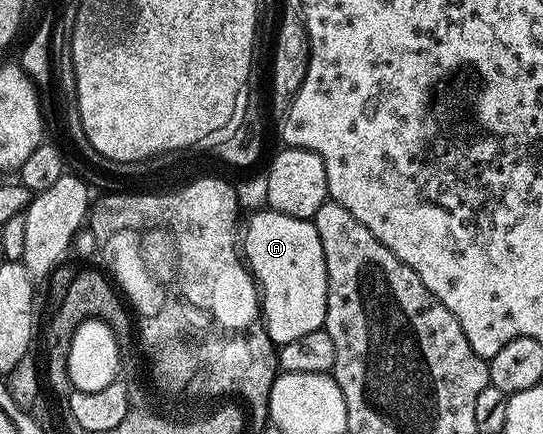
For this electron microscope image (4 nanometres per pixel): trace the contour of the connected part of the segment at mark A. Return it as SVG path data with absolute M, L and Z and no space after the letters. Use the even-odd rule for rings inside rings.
M263 207L247 221L247 230L241 233L241 253L253 274L261 294L261 316L267 327L269 339L276 346L290 343L309 331L324 328L327 323L327 268L321 239L317 235L314 220L297 219L293 215L278 213L270 207Z

